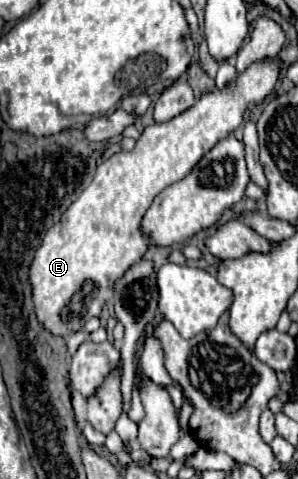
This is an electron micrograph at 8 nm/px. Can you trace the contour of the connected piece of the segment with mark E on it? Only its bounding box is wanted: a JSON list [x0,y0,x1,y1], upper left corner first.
[28,60,278,334]

